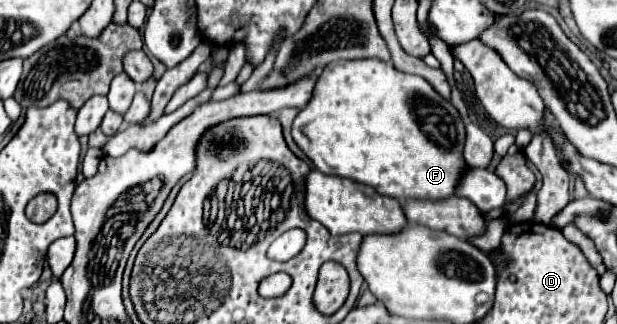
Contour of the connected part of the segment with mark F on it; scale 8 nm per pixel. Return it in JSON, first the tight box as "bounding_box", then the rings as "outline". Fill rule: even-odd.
{"bounding_box":[292,59,468,201],"outline":[[[380,59],[346,61],[322,69],[310,103],[294,119],[292,137],[322,173],[368,183],[380,195],[390,195],[400,201],[448,199],[456,193],[462,175],[468,171],[462,155],[466,131],[456,107],[440,97],[426,79],[400,73]]]}

